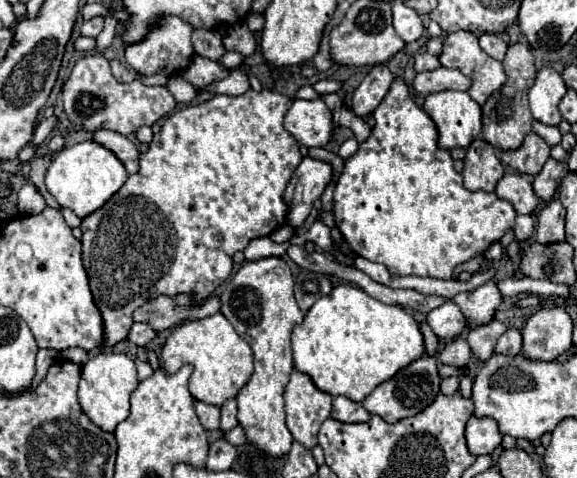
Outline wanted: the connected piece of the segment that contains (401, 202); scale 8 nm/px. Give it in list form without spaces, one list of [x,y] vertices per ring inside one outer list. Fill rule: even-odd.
[[[394,80],[390,92],[384,96],[384,100],[380,102],[380,106],[374,110],[374,118],[376,118],[376,126],[372,128],[372,134],[366,142],[360,144],[358,152],[346,160],[344,164],[344,170],[336,182],[336,188],[334,188],[334,220],[336,220],[336,226],[340,228],[342,236],[344,236],[344,242],[358,254],[358,256],[364,256],[366,260],[372,260],[372,262],[380,262],[388,268],[390,274],[394,276],[430,276],[430,278],[440,278],[440,280],[450,280],[452,278],[452,272],[458,264],[464,264],[468,262],[470,258],[478,256],[478,254],[484,254],[488,250],[488,246],[492,242],[498,242],[508,230],[512,230],[514,226],[514,218],[518,216],[514,206],[508,202],[508,200],[502,200],[496,196],[496,192],[470,192],[464,188],[462,184],[462,174],[458,174],[454,170],[454,162],[448,154],[448,150],[442,150],[438,146],[438,132],[436,132],[436,126],[434,122],[430,120],[430,116],[420,108],[416,106],[416,102],[412,100],[410,96],[410,90],[408,86],[404,84],[404,80]]]

